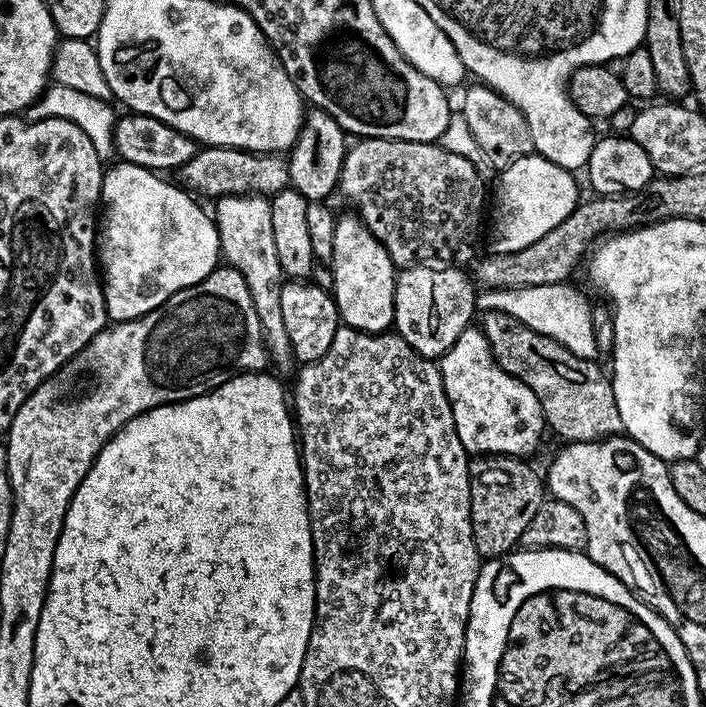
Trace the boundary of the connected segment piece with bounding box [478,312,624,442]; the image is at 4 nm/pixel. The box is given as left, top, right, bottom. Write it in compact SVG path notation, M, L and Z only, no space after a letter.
M484 312L481 317L478 326L484 332L486 342L490 342L490 350L498 366L502 366L502 370L506 370L511 376L530 386L530 390L534 390L534 398L538 398L544 411L545 425L551 431L553 428L561 436L561 441L605 440L607 436L624 432L624 423L618 414L618 402L614 398L609 373L605 369L603 372L596 360L583 360L581 356L575 356L570 349L562 346L554 338L530 330L530 326L518 322L518 318L510 318L510 314L505 312Z

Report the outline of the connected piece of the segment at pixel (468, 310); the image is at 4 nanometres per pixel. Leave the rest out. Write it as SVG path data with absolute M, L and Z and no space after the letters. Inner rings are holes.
M413 264L403 269L396 278L395 331L418 354L429 358L443 356L450 346L473 323L472 312L477 311L477 285L473 277L460 266L433 266Z

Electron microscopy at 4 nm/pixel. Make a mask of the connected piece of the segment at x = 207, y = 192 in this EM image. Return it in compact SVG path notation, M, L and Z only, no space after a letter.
M201 147L179 169L178 175L193 193L201 192L204 196L212 196L211 198L249 194L271 198L283 188L289 187L288 161L283 155L275 152L247 152L241 148Z

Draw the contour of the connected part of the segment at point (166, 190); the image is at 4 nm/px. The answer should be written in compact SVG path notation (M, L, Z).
M116 162L111 167L105 171L100 187L102 231L98 236L98 260L102 265L108 320L119 322L145 316L150 310L165 304L178 290L202 282L218 267L221 254L215 219L209 213L207 216L183 187L167 184L163 175L140 165Z

